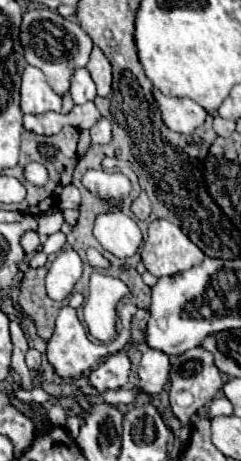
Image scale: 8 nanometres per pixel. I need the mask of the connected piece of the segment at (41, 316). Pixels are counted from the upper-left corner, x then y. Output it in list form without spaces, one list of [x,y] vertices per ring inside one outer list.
[[[44,268],[26,270],[20,292],[18,292],[18,304],[34,320],[38,336],[42,340],[50,340],[54,332],[54,320],[58,316],[58,310],[66,306],[68,302],[66,300],[54,302],[52,298],[48,298],[46,288],[44,288],[44,276],[46,276]]]

